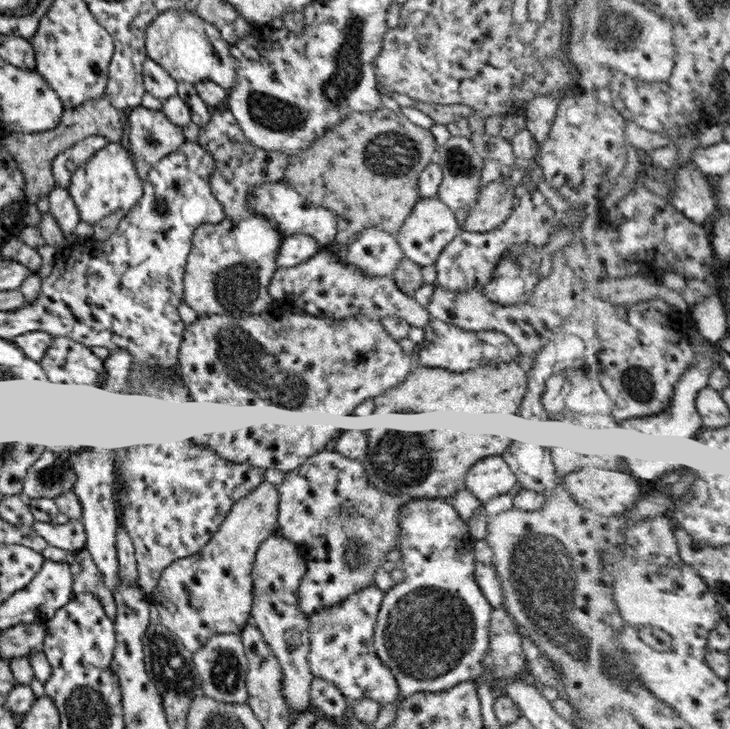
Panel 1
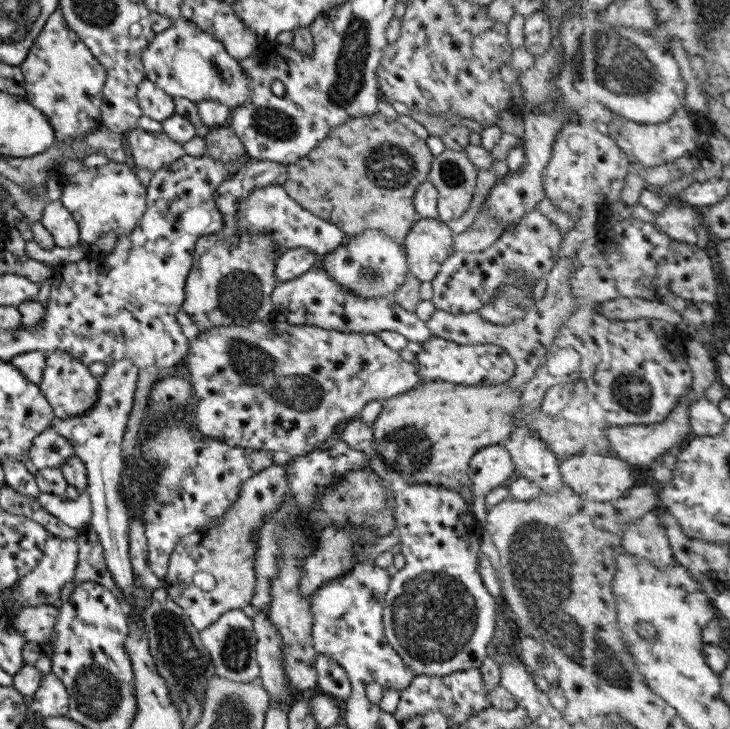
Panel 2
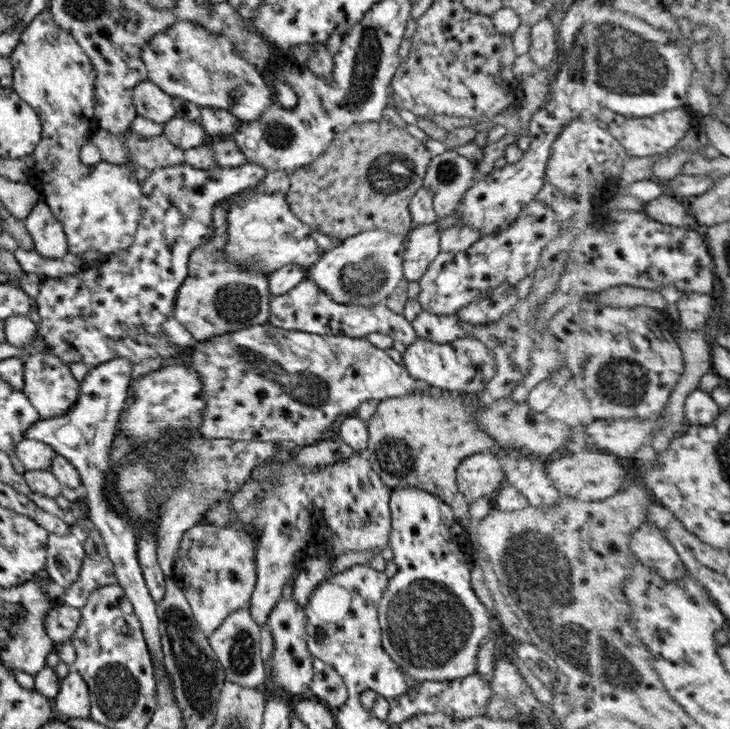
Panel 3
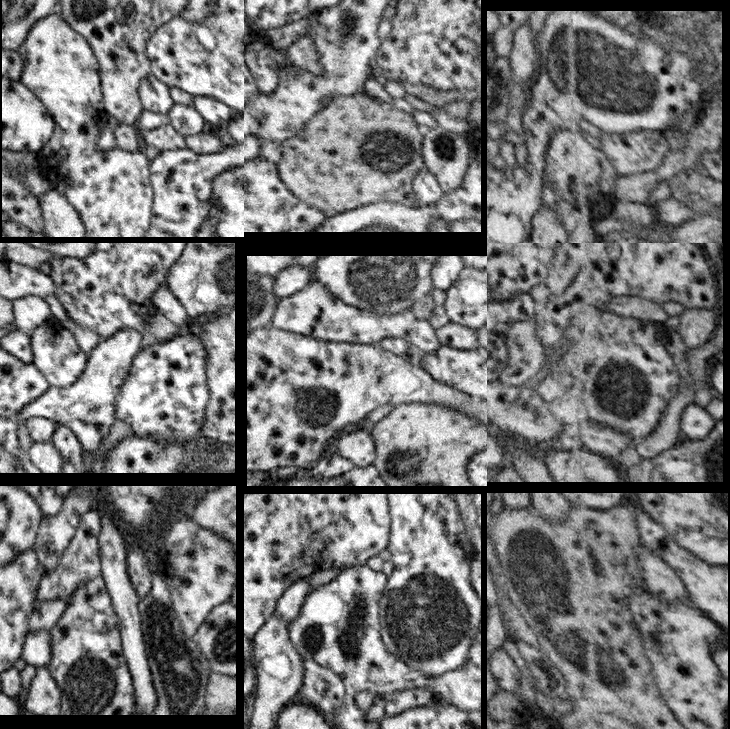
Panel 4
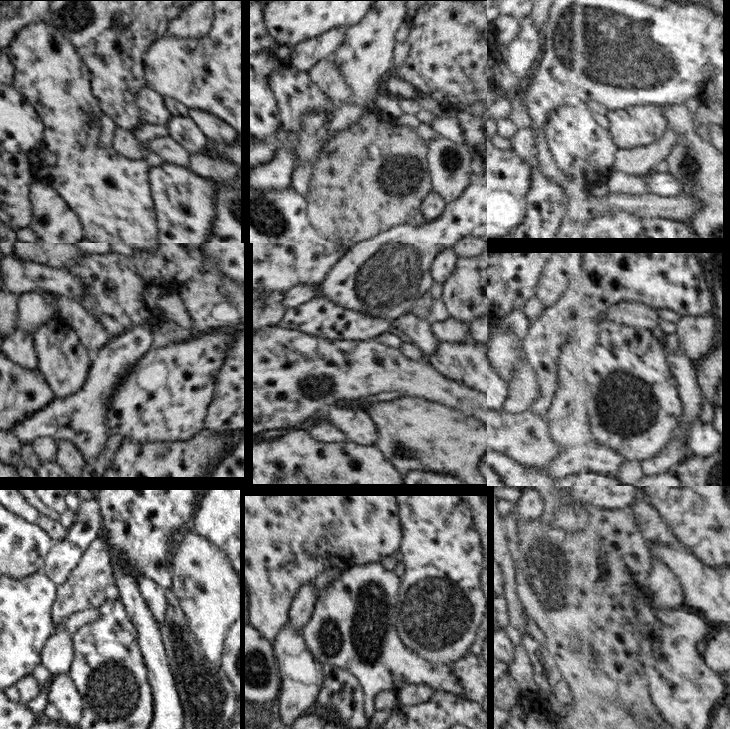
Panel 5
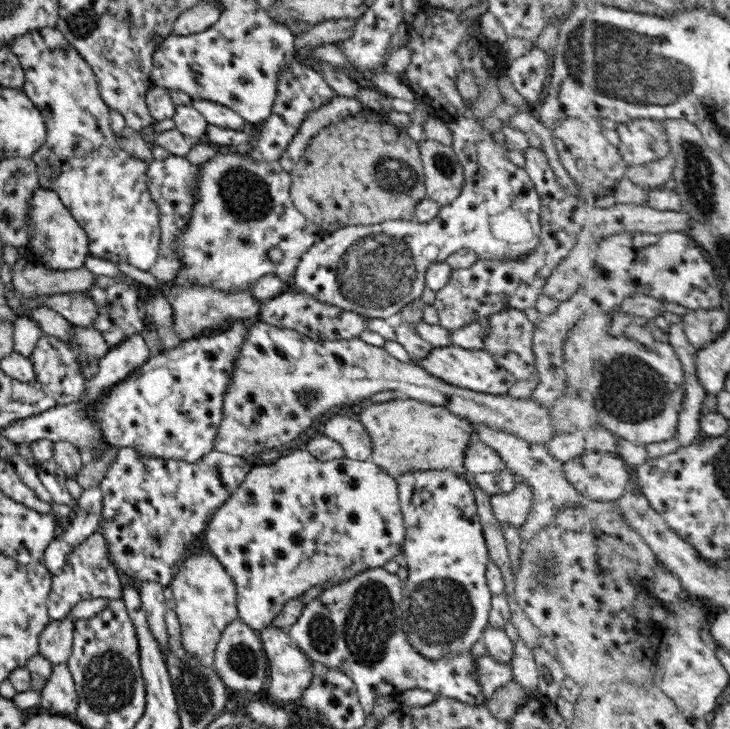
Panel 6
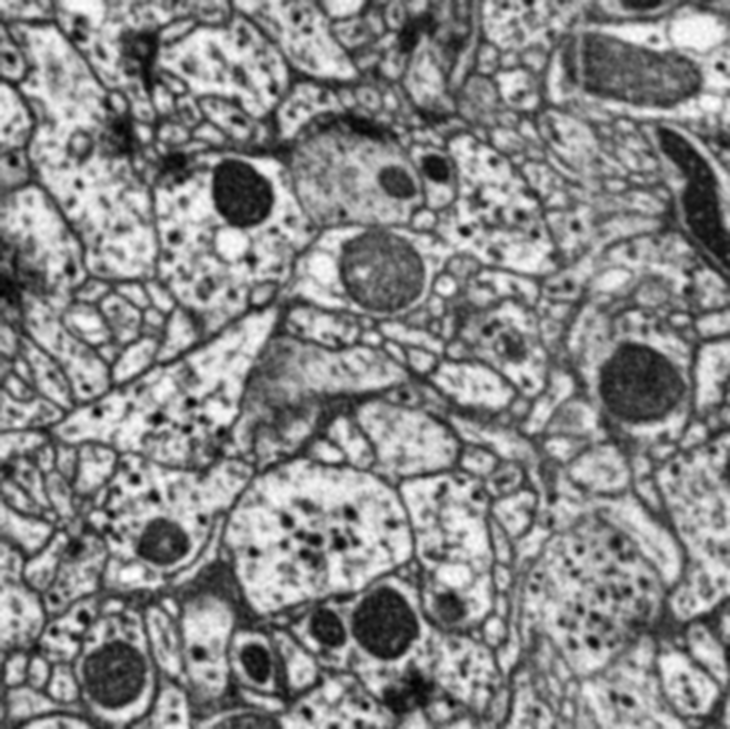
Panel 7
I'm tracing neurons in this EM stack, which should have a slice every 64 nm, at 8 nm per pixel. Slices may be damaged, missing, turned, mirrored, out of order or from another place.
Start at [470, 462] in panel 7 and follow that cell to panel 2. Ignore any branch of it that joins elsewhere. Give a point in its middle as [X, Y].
[491, 468]

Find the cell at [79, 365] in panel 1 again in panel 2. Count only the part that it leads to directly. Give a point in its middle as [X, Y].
[66, 384]

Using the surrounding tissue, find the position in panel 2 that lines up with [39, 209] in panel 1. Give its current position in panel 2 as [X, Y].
[35, 224]

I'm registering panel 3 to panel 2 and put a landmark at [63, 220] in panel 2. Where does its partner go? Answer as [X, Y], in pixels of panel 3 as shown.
[49, 226]

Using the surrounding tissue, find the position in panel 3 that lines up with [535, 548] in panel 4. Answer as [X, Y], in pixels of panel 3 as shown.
[534, 551]

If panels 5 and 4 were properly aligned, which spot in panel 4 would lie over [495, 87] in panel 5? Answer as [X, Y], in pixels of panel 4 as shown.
[494, 104]

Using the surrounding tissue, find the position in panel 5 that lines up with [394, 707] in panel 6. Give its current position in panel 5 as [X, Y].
[396, 705]

